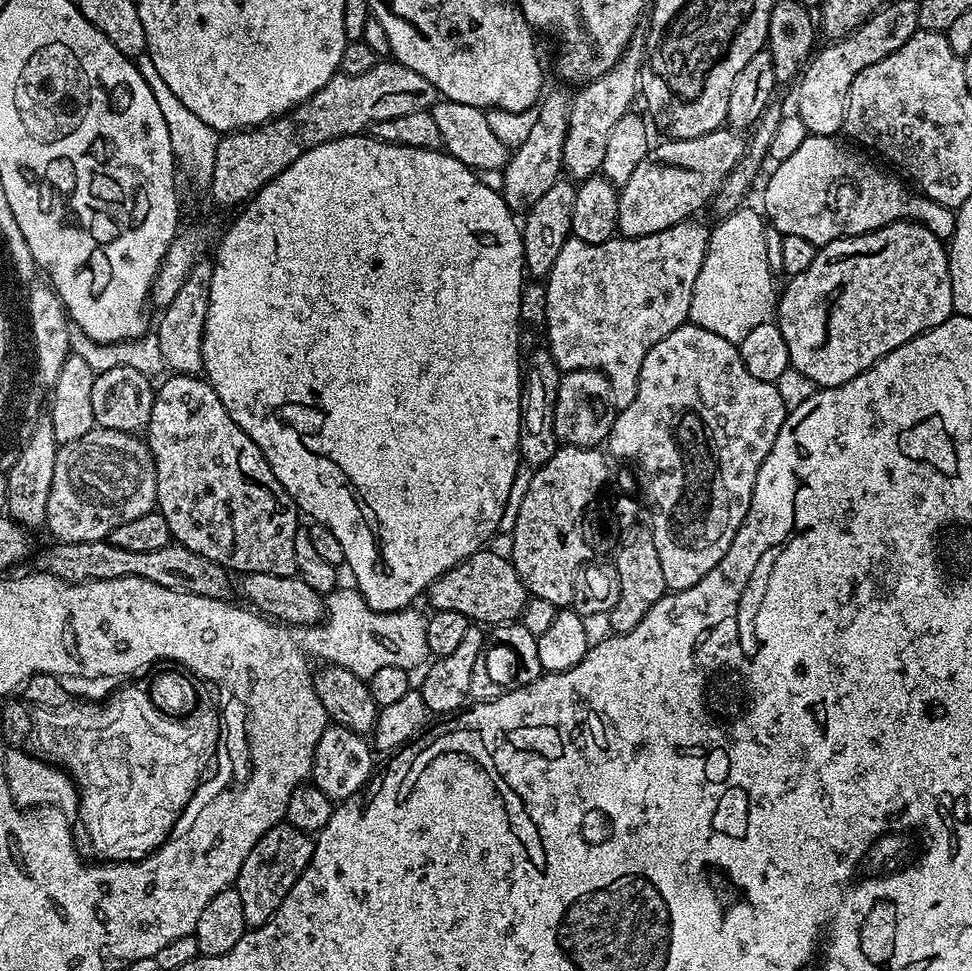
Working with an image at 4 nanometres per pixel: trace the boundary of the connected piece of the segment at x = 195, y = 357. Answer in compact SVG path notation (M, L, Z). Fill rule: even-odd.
M197 266L186 274L186 282L182 282L178 294L174 294L174 302L159 313L160 325L155 325L154 333L158 338L159 349L165 365L173 373L182 376L195 376L204 370L204 327L210 306L211 267Z

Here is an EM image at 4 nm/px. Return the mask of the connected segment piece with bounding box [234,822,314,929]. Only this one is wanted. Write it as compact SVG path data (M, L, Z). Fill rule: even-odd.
M287 822L274 825L258 838L258 842L254 842L254 850L246 854L246 862L242 862L242 870L238 870L234 885L238 898L242 898L242 914L246 914L249 929L265 924L278 906L282 906L282 898L286 898L290 886L298 882L310 862L313 843L309 833Z

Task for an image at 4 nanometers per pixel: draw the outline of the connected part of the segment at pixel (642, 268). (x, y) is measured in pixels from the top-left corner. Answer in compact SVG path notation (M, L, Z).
M689 218L662 230L658 234L638 238L613 238L601 244L582 242L569 238L554 258L554 266L546 277L546 347L561 373L574 370L600 372L612 387L612 402L617 409L630 406L638 394L638 374L642 358L666 334L689 323L690 298L694 282L706 258L709 225L699 224L699 219Z

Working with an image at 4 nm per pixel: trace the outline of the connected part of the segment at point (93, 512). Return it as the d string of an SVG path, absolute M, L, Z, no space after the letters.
M94 427L90 434L82 434L78 442L66 442L56 449L54 480L46 502L46 528L52 531L52 540L66 542L94 542L107 540L114 526L142 518L142 514L156 508L156 471L154 458L147 443L139 435L109 428Z

